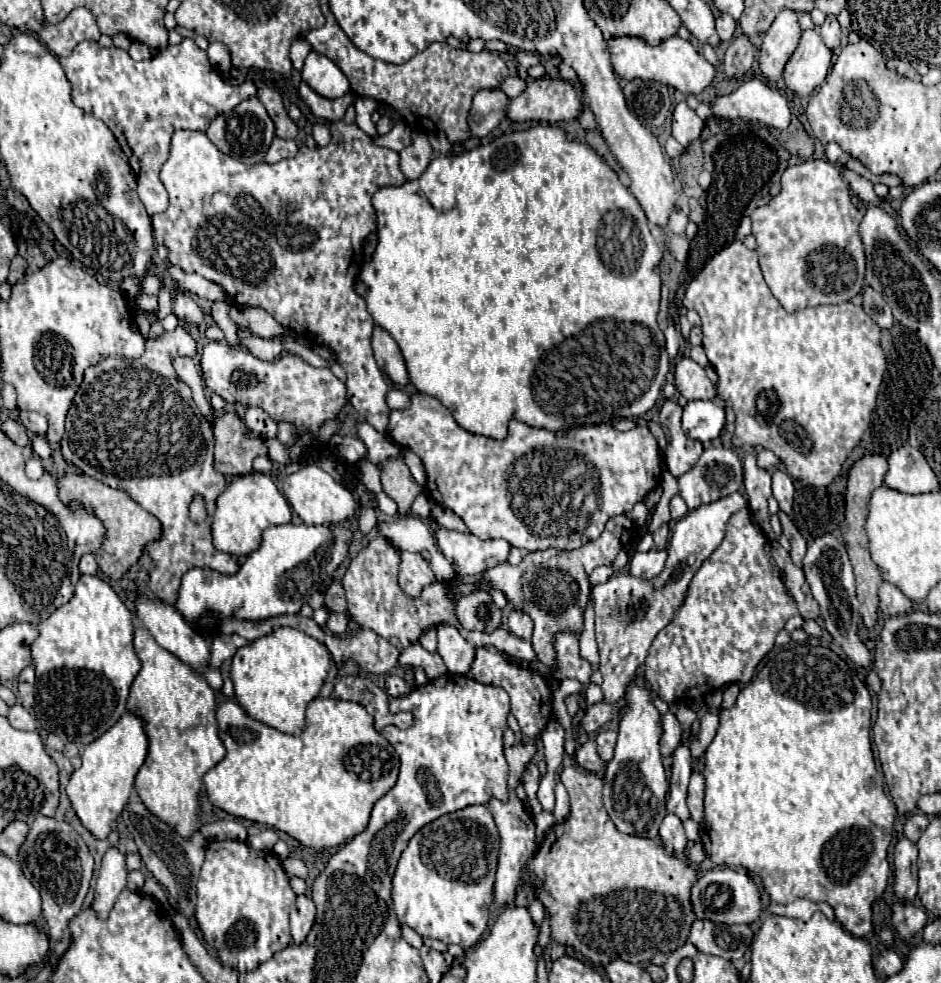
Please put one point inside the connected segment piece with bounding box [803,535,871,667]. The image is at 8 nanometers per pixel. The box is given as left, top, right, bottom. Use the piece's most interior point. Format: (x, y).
(826, 565)

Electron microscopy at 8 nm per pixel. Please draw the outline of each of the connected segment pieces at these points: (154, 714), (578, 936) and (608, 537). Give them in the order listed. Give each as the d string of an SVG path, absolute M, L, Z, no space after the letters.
M145 627L135 631L133 647L141 661L141 671L131 685L127 709L143 717L149 737L149 755L137 773L135 791L155 817L175 827L183 839L191 839L197 833L203 775L227 753L217 729L215 693L189 665L159 647Z
M565 767L561 783L571 797L571 815L543 839L537 855L527 861L525 875L535 873L541 885L539 899L545 909L551 911L551 937L561 945L569 945L581 951L587 959L599 965L607 965L613 959L627 963L649 963L657 953L673 953L683 947L693 925L695 911L689 909L691 885L697 879L697 871L683 859L669 853L661 839L647 839L619 833L611 823L603 801L603 773L589 773L581 767Z
M615 515L609 519L609 523L605 525L605 531L601 533L599 539L587 541L583 547L573 549L573 551L563 551L557 553L555 557L555 567L547 567L547 565L533 565L531 557L527 561L523 561L521 565L513 567L509 563L499 563L493 569L485 571L483 575L473 575L473 577L455 577L455 587L453 587L453 597L459 599L477 587L477 581L483 579L485 583L501 589L507 597L507 601L515 607L521 609L525 613L531 615L535 627L533 627L533 637L531 637L531 645L533 651L537 655L537 659L545 665L555 665L555 649L553 649L553 641L555 641L555 633L559 631L571 631L571 633L581 633L583 631L583 609L587 605L587 599L591 595L591 587L589 587L589 575L593 573L595 567L599 565L611 565L613 559L617 557L617 553L629 543L631 535L633 535L635 523L627 517L627 515Z

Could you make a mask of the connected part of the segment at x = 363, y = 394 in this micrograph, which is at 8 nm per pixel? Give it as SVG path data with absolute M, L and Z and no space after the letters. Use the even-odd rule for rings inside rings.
M349 109L347 117L339 123L331 125L331 143L325 147L317 147L317 149L309 149L309 147L301 147L299 153L291 159L281 159L279 163L267 165L267 163L255 163L255 165L245 165L225 153L221 153L209 139L205 133L201 131L189 131L189 129L179 129L173 133L171 139L171 153L169 159L163 163L161 167L161 181L169 193L169 209L165 213L153 215L153 233L155 233L155 241L157 245L167 245L169 247L169 263L187 271L187 273L197 273L213 283L219 283L227 289L227 295L231 301L239 303L239 305L253 305L253 307L263 307L277 323L281 323L283 327L293 329L295 333L303 335L309 343L313 345L323 345L329 347L335 353L335 361L345 369L347 373L347 399L353 405L353 409L365 417L365 421L369 421L377 431L385 431L387 429L387 419L391 409L387 407L387 383L383 373L379 375L379 367L373 359L373 351L371 351L371 333L373 333L373 317L367 311L367 303L361 295L355 293L353 289L353 281L357 277L357 273L361 271L363 265L363 241L365 237L375 231L375 209L371 205L371 197L377 189L385 187L385 185L403 185L407 179L399 169L399 153L385 149L385 147L377 147L373 145L371 137L365 135L357 125L355 125L355 115L353 109ZM251 215L265 215L265 227L257 225L253 221Z

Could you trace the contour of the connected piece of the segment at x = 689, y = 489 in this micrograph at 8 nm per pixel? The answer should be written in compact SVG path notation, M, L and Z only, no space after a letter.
M711 445L703 451L697 465L679 477L679 495L687 503L689 511L693 511L699 505L717 501L725 495L739 491L741 485L743 485L743 463L741 463L741 459L731 449L725 449L723 445Z

